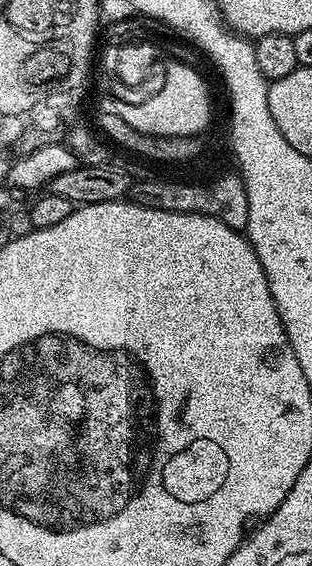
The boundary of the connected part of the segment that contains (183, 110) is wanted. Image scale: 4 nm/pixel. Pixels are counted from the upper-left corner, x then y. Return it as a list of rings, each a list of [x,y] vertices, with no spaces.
[[[179,59],[174,69],[170,69],[170,81],[166,81],[166,89],[162,89],[154,101],[146,101],[146,105],[122,105],[120,119],[144,135],[197,137],[205,134],[205,129],[210,125],[210,89],[192,66]]]

